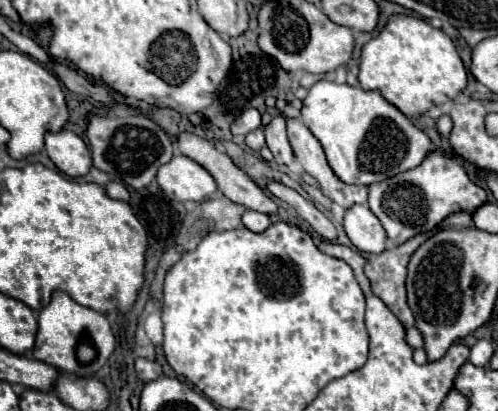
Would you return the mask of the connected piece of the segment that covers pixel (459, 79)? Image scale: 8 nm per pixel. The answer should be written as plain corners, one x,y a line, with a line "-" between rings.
391,16
387,26
363,46
359,64
363,90
377,90
407,118
425,114
431,106
455,100
467,86
467,72
451,38
429,22
413,16

